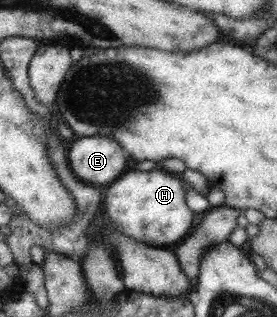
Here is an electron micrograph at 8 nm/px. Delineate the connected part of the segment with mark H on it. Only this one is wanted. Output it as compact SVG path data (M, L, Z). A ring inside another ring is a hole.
M163 169L127 171L112 180L105 191L101 209L107 219L121 232L135 241L159 248L182 241L193 227L193 212L185 203L188 186L180 175Z

